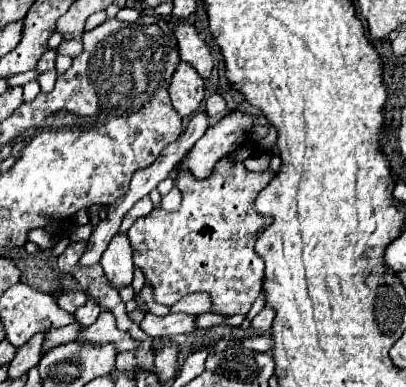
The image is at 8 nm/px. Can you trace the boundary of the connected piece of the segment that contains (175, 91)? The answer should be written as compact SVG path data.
M180 63L170 83L170 97L180 117L196 113L204 99L204 79L196 75L196 71L188 67L188 63Z

